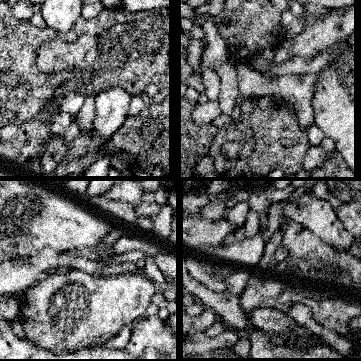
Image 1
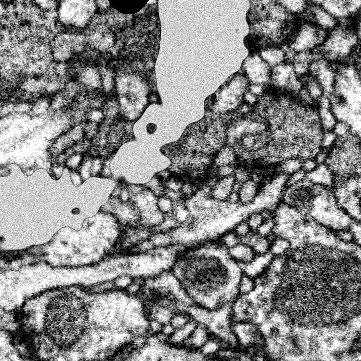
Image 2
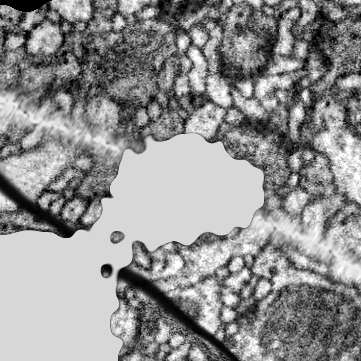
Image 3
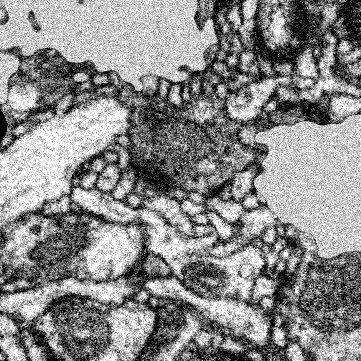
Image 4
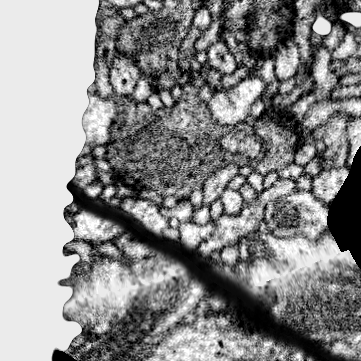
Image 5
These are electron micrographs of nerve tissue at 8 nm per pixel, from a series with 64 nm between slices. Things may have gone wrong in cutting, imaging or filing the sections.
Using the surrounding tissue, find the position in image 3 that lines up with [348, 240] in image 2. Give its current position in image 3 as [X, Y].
[333, 278]

